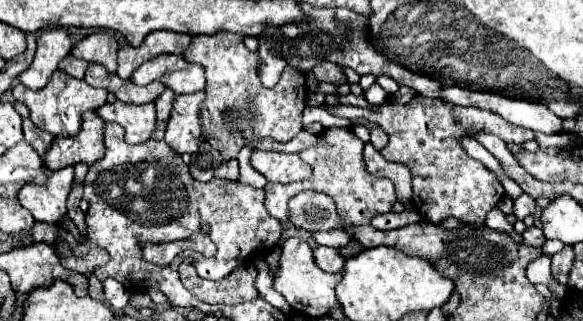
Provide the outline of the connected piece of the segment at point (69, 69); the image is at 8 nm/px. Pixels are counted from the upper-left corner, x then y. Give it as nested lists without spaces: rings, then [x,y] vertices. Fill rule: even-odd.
[[[66,56],[66,58],[60,62],[58,68],[60,68],[62,72],[74,76],[74,78],[84,78],[84,72],[86,72],[86,68],[88,68],[88,62],[78,60],[78,58],[74,58],[74,56]]]

